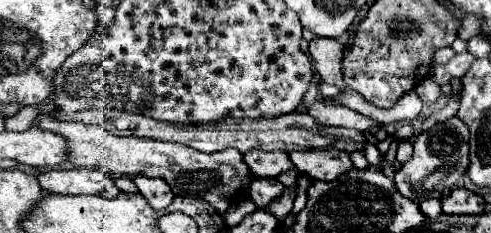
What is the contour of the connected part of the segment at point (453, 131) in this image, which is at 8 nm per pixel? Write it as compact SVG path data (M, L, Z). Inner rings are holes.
M458 116L446 120L442 128L432 128L414 138L414 156L400 166L394 174L394 184L398 192L414 202L422 202L424 198L438 198L442 192L454 184L468 172L470 166L470 130L468 124L464 124ZM448 160L452 162L448 166ZM456 164L456 168L454 168ZM450 170L450 172L448 172Z

